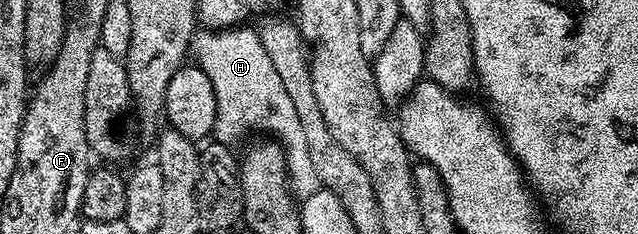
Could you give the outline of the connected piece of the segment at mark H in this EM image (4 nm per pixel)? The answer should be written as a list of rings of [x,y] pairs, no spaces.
[[[249,26],[205,30],[202,33],[201,41],[199,36],[195,44],[196,63],[203,70],[203,74],[211,78],[211,86],[215,90],[217,117],[213,132],[216,139],[222,144],[232,145],[233,140],[239,139],[244,132],[253,131],[276,138],[285,152],[289,187],[294,197],[304,198],[315,194],[321,183],[315,174],[311,153],[307,150],[303,125],[299,122],[295,102],[291,102],[275,66],[271,66],[271,58],[267,58],[267,50],[263,50],[260,35],[254,29],[252,32]]]

